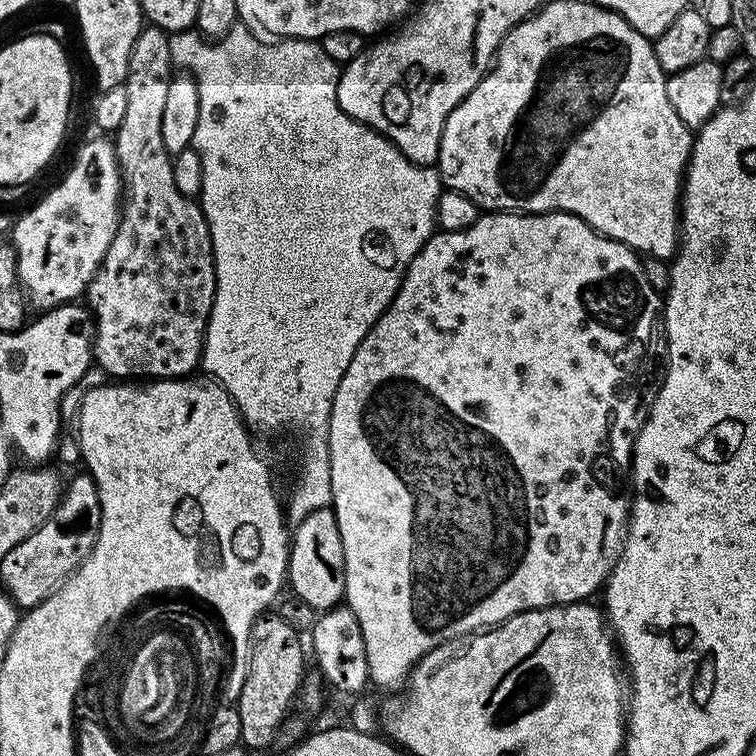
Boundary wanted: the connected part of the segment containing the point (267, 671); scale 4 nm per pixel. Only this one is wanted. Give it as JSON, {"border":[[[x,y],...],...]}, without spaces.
{"border":[[[265,614],[254,622],[252,633],[248,639],[248,665],[246,666],[246,674],[242,682],[242,690],[240,695],[235,697],[234,700],[234,706],[242,718],[240,744],[245,749],[264,748],[271,740],[275,741],[277,739],[278,733],[286,717],[289,715],[288,707],[291,706],[292,700],[294,704],[298,685],[306,672],[306,667],[304,668],[306,644],[305,641],[303,644],[300,640],[303,640],[301,633],[292,628],[290,622],[286,622],[278,614]]]}

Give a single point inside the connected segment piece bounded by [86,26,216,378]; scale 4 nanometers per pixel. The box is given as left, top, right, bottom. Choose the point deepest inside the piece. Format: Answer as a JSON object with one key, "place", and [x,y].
{"place":[151,300]}

